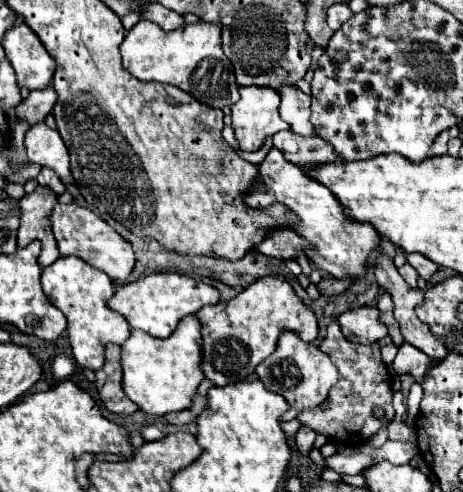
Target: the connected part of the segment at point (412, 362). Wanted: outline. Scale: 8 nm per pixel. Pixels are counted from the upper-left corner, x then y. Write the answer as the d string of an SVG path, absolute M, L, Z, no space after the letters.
M403 342L399 346L399 352L393 360L393 366L395 366L397 374L411 374L417 382L423 382L431 364L433 364L433 360L425 352L421 352L419 348L415 348L407 342Z

